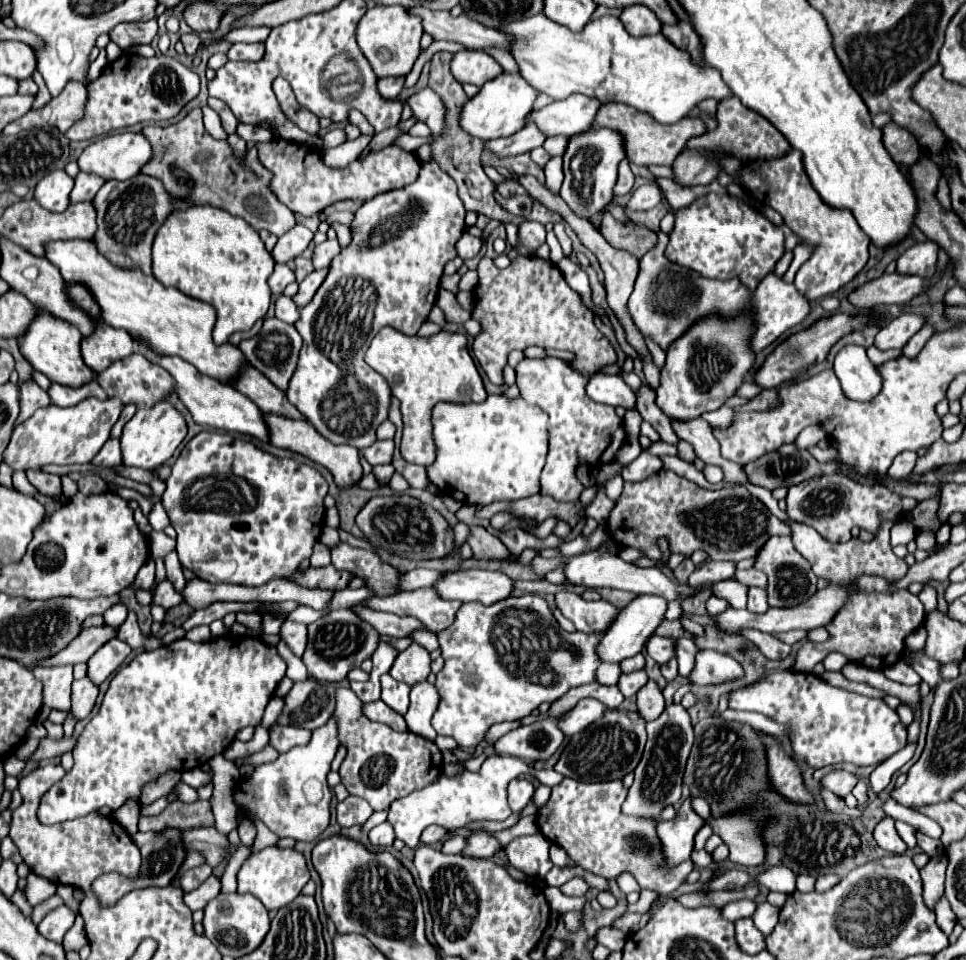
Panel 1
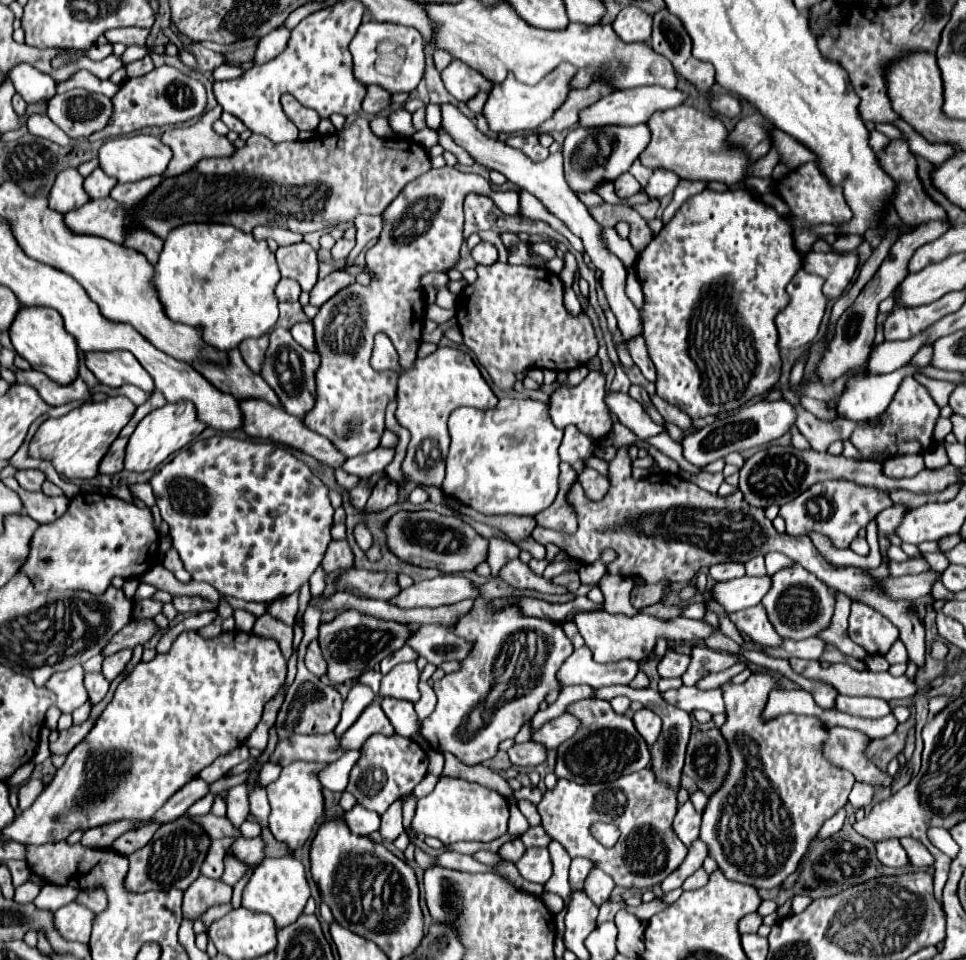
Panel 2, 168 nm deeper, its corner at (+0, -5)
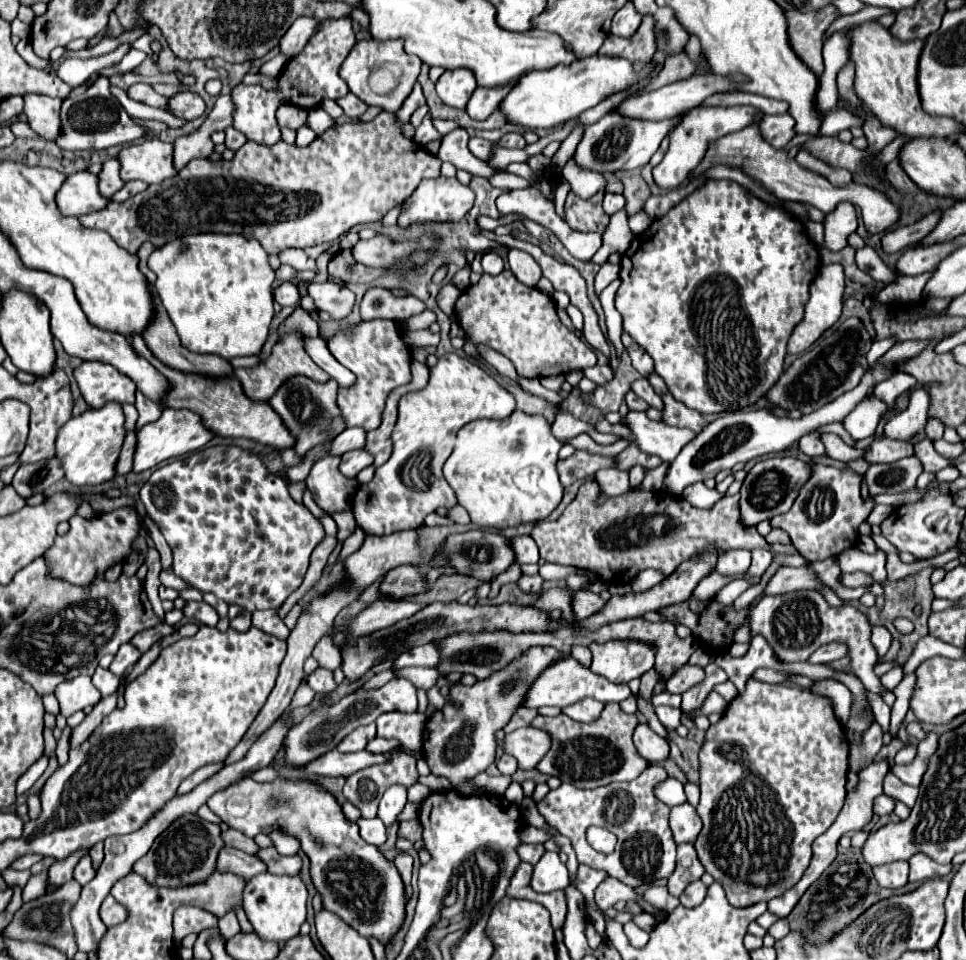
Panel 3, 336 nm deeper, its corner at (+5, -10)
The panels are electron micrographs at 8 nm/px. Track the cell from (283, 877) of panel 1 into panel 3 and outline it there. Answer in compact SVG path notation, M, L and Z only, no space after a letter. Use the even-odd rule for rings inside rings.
M258 874L248 880L244 888L244 910L254 926L254 932L268 942L286 944L286 940L298 936L300 926L306 920L306 886L300 876L276 876L276 874Z

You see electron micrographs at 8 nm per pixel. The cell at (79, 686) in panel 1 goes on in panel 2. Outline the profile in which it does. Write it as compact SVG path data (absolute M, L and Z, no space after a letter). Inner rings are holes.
M89 673L89 675L85 675L85 687L89 693L89 703L97 705L109 689L109 681L101 673Z

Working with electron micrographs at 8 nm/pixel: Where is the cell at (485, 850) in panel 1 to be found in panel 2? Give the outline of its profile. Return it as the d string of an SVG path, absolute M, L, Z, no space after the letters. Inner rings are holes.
M513 839L513 841L503 843L497 853L499 853L501 859L507 859L507 861L513 861L515 863L523 855L523 851L525 851L525 847L523 847L521 839Z

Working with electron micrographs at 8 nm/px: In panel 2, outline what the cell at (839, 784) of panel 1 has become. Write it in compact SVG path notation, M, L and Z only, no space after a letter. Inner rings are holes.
M855 781L855 785L851 787L851 793L849 793L849 803L853 807L865 807L871 803L871 797L873 797L873 787L867 783Z

